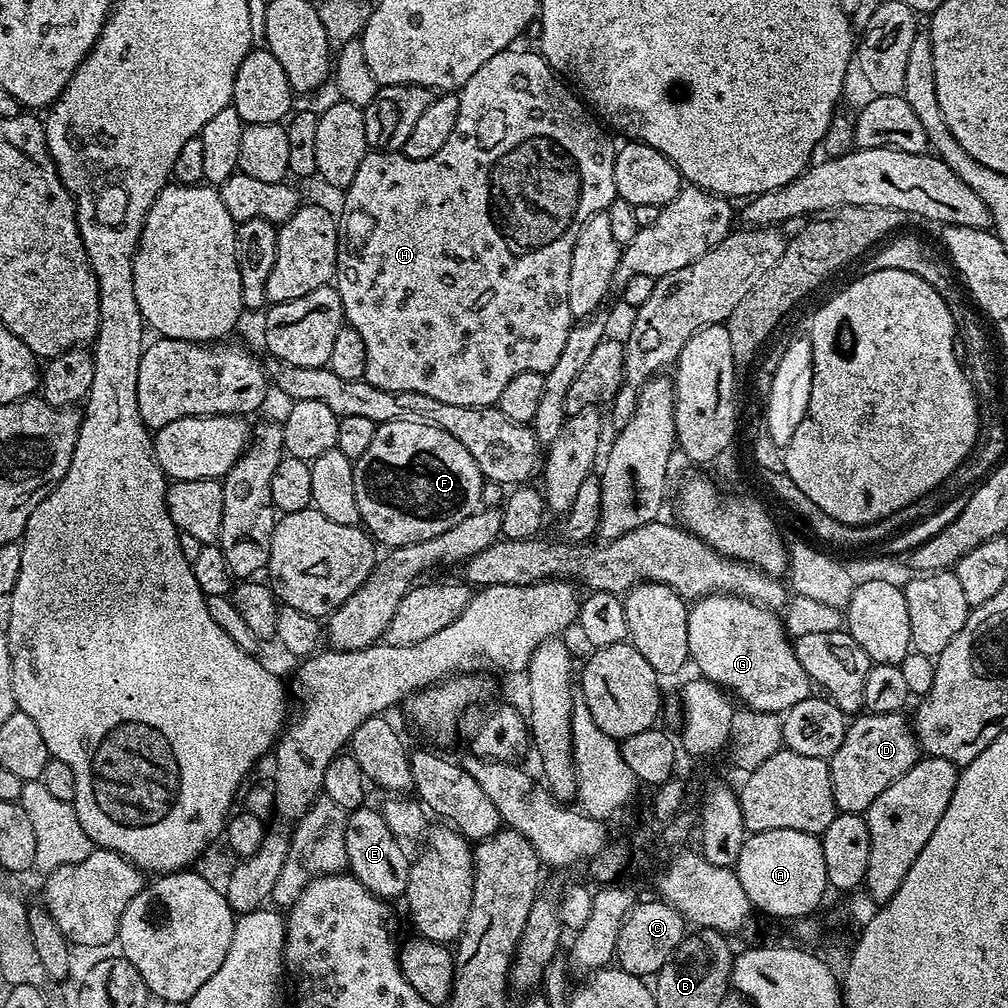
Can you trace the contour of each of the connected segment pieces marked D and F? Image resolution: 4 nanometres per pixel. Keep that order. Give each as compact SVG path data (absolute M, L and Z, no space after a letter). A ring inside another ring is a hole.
M868 712L857 715L853 719L857 720L847 725L842 746L838 746L830 758L834 802L840 812L867 813L874 798L921 759L922 749L916 741L913 725L906 717L904 712Z
M395 420L376 425L374 439L366 454L354 461L354 498L358 498L358 510L363 527L373 541L388 544L389 549L401 548L403 544L413 544L446 534L450 526L458 526L462 518L474 514L481 507L480 499L484 489L484 475L478 470L478 462L470 458L470 450L446 434L436 424L426 424L423 420Z

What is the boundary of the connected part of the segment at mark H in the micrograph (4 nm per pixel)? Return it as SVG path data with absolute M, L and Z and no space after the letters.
M505 50L494 54L490 62L482 62L477 72L470 74L458 92L458 122L454 122L454 130L438 154L433 154L431 158L411 160L403 151L369 150L362 158L362 166L358 166L358 174L354 174L354 182L350 182L343 193L344 209L338 212L340 233L334 287L344 307L347 327L358 330L358 334L362 334L362 342L366 342L364 379L382 390L430 394L430 398L438 398L438 402L450 402L453 406L490 408L502 394L502 389L516 375L547 373L565 349L574 323L570 310L570 254L574 254L578 230L582 230L584 223L594 214L607 212L618 198L614 186L614 162L618 148L615 143L612 145L611 138L604 133L605 125L589 111L579 95L576 97L563 84L565 81L552 71L539 51L516 51Z

